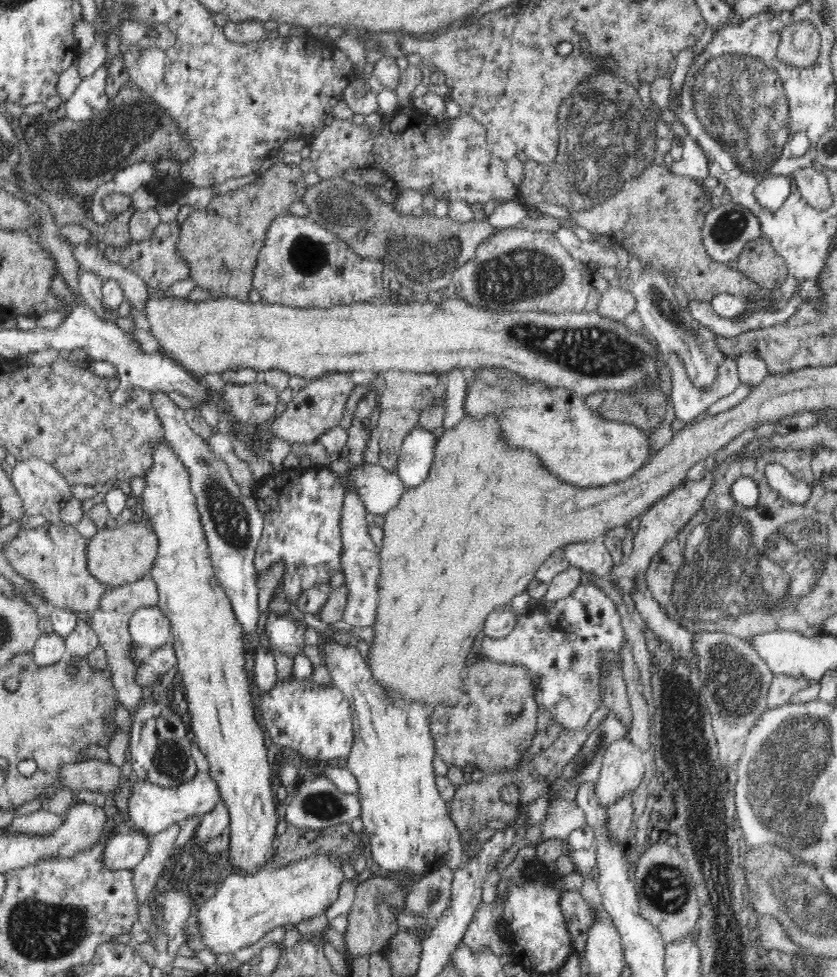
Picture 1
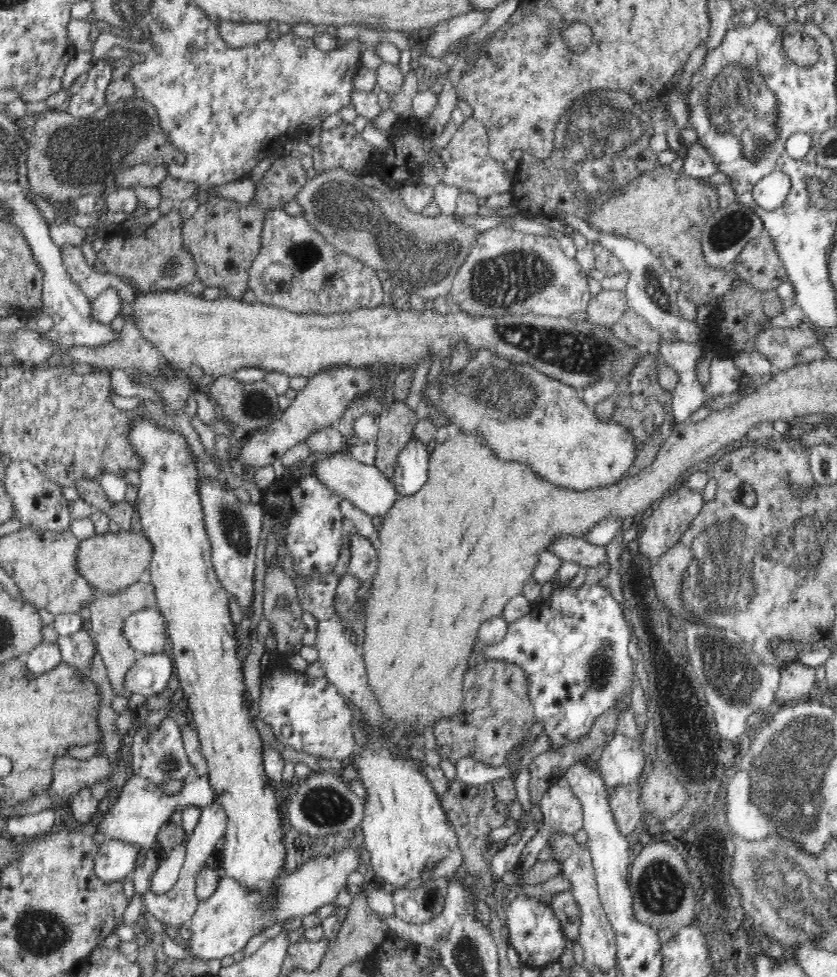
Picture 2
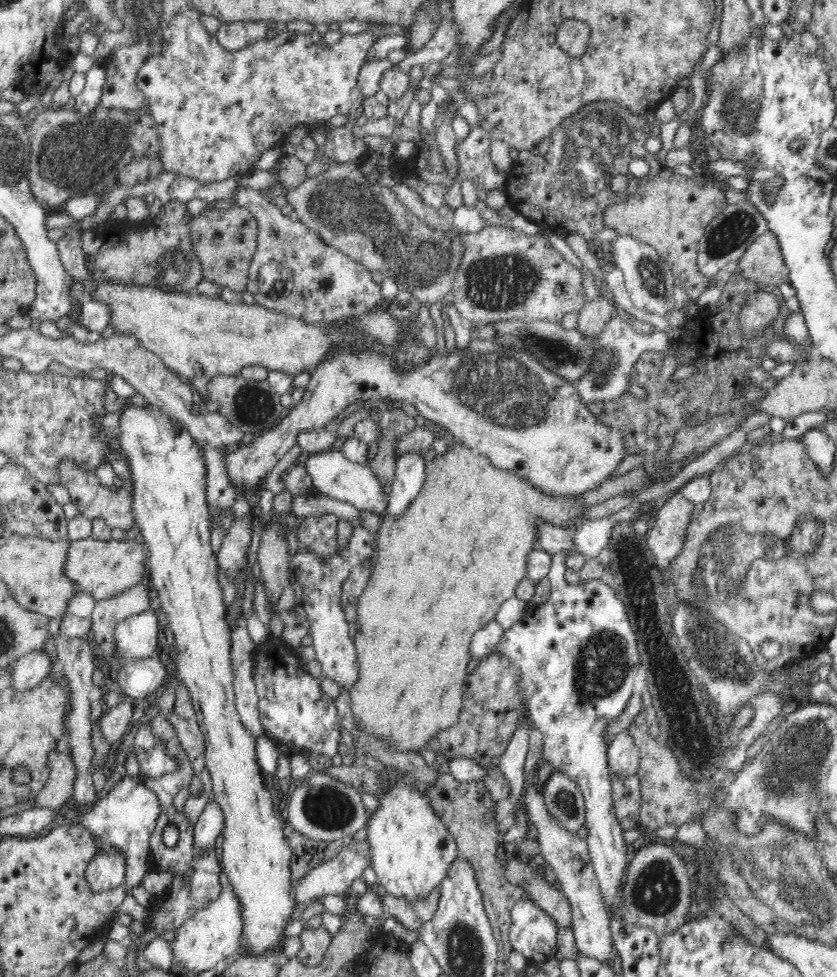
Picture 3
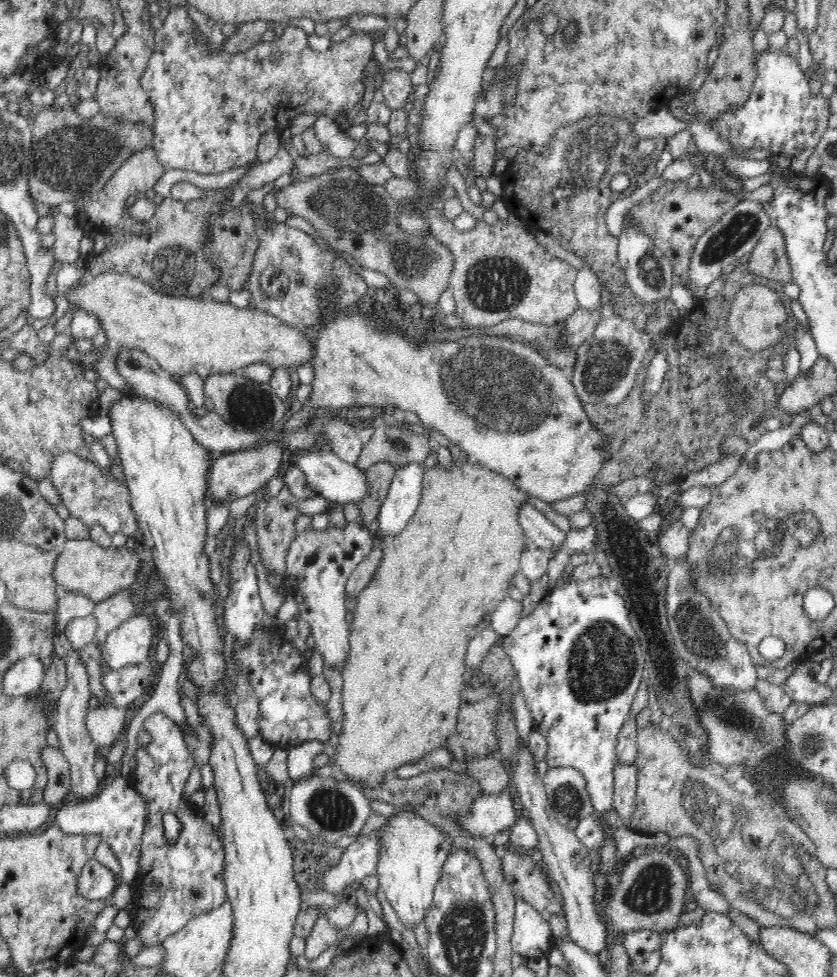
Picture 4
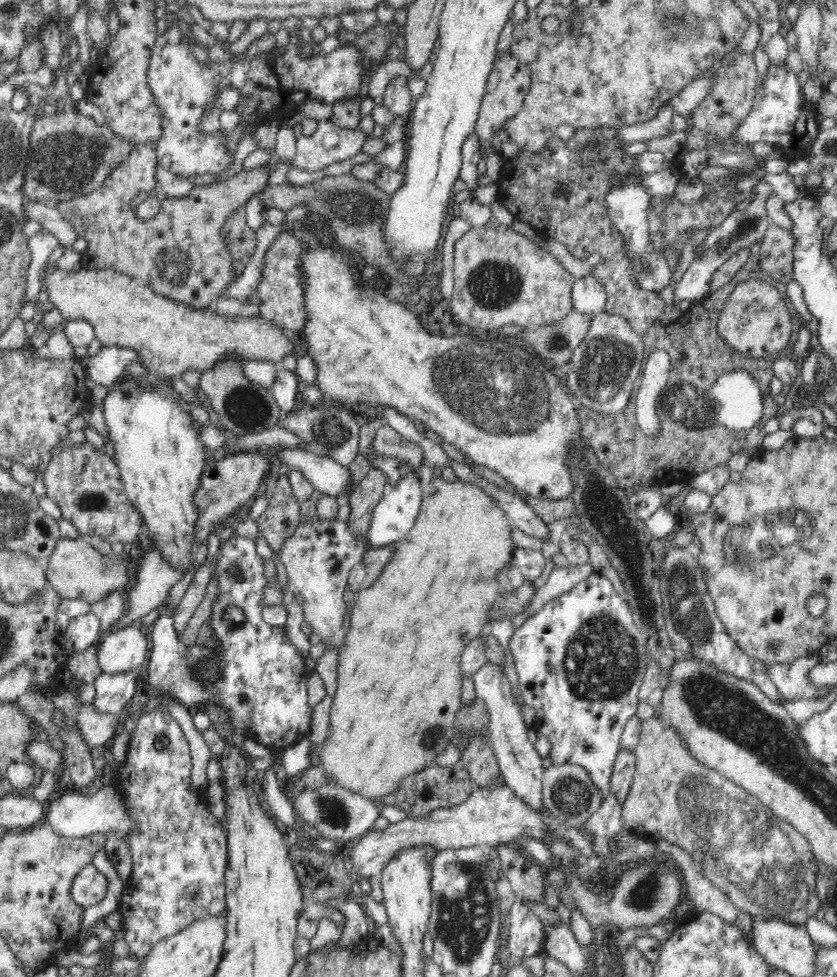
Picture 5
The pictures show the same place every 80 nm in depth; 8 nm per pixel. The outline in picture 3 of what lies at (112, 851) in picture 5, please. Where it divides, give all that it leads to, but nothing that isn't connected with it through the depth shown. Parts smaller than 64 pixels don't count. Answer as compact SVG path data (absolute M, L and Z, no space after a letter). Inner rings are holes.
M125 776L111 788L106 796L96 799L88 810L78 812L79 824L73 826L82 826L94 836L101 836L103 843L124 855L126 870L122 888L127 890L127 895L123 903L108 917L108 922L113 919L117 921L120 914L129 913L143 923L145 930L149 932L153 929L149 926L149 909L136 902L132 896L132 890L141 885L144 874L149 870L149 840L160 811L156 793L144 786L143 777Z

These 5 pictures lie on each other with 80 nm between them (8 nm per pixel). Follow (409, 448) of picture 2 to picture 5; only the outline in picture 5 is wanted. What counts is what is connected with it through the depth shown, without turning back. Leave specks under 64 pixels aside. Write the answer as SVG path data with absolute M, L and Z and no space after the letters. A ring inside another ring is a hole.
M418 468L408 474L406 478L398 480L396 486L392 486L387 492L382 495L382 500L378 502L369 524L368 532L365 534L365 539L369 545L369 549L380 548L383 545L392 545L398 540L404 539L410 528L414 526L416 516L421 507L422 487L419 482Z

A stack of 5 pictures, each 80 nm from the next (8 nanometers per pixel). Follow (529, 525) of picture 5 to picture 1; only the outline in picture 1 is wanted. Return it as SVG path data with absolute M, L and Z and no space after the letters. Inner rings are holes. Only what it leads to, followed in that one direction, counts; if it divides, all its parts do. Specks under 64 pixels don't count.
M596 538L572 543L566 545L560 553L570 561L571 566L586 571L593 580L614 580L609 578L614 562L603 540Z

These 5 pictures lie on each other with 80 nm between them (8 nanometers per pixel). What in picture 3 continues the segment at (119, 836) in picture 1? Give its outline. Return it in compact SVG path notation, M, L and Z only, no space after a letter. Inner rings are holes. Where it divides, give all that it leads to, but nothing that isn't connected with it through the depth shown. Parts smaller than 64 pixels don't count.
M114 848L107 854L97 853L85 870L86 883L92 893L122 889L126 865L124 855Z

